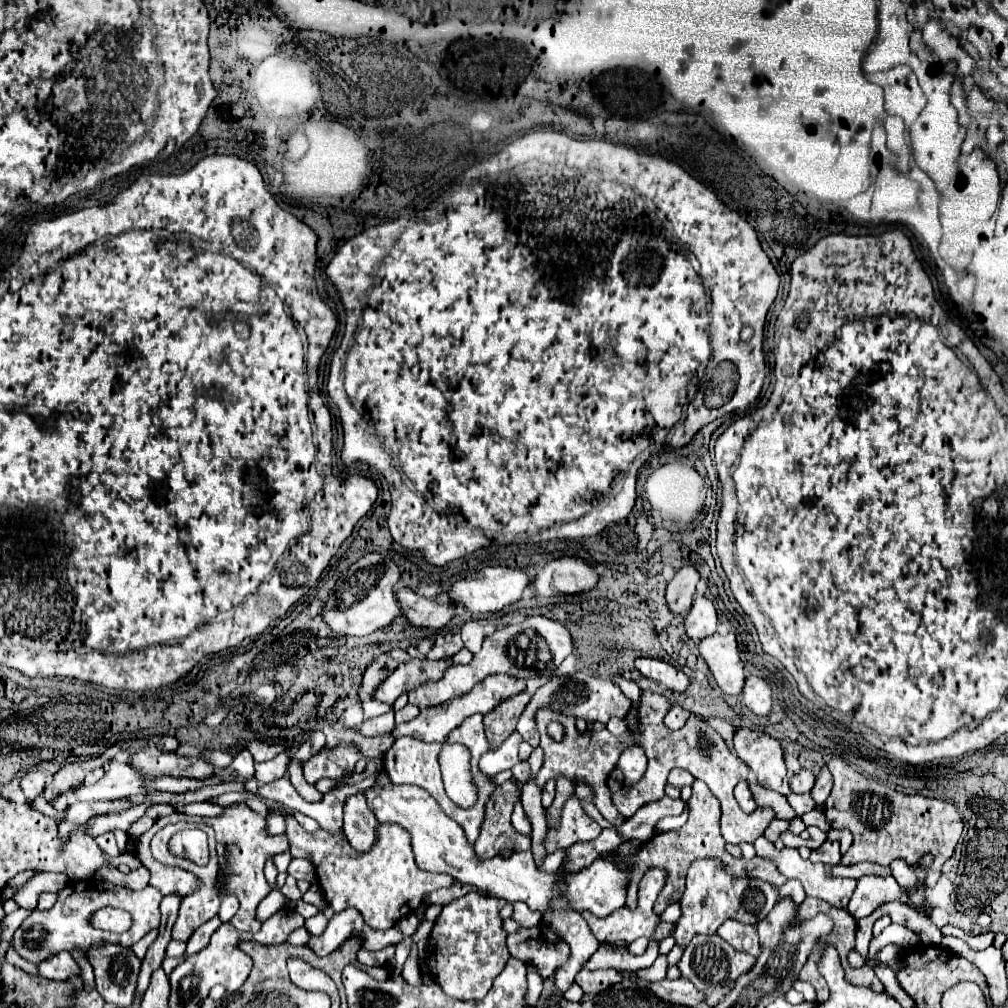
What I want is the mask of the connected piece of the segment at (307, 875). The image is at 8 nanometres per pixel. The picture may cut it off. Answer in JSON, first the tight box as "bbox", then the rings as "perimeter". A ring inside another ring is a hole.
{"bbox":[288,858,316,884],"perimeter":[[[292,858],[290,866],[288,866],[288,874],[292,874],[296,880],[304,878],[304,880],[308,880],[310,884],[316,882],[316,876],[314,876],[314,864],[308,862],[306,858]]]}

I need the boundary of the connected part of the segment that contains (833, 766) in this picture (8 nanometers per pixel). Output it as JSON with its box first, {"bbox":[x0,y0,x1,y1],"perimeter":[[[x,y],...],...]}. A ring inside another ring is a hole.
{"bbox":[824,758,964,888],"perimeter":[[[832,758],[830,764],[828,764],[828,770],[834,776],[834,788],[832,788],[832,794],[828,796],[828,800],[824,804],[826,818],[828,818],[832,828],[848,828],[854,834],[854,842],[852,842],[850,850],[842,856],[842,864],[876,862],[876,864],[888,866],[892,860],[902,858],[910,868],[918,868],[922,858],[926,854],[932,854],[934,860],[932,860],[930,870],[926,870],[922,880],[928,888],[934,886],[936,880],[940,878],[940,870],[942,870],[944,862],[954,854],[954,846],[956,846],[956,842],[962,834],[962,828],[964,828],[958,810],[950,802],[944,802],[944,800],[938,800],[938,798],[906,796],[906,794],[892,790],[888,786],[882,786],[882,784],[858,774],[848,764],[844,764],[840,758]]]}

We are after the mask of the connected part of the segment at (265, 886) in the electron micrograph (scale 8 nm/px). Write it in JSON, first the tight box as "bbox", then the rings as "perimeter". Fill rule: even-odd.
{"bbox":[194,802,290,934],"perimeter":[[[234,802],[222,814],[218,814],[214,818],[194,818],[194,822],[206,822],[208,826],[214,826],[216,842],[226,846],[228,868],[226,868],[226,876],[224,876],[224,886],[222,886],[222,878],[218,880],[218,884],[220,884],[220,890],[224,890],[224,894],[234,894],[240,902],[238,914],[230,920],[230,924],[240,932],[248,932],[248,934],[258,932],[260,922],[256,920],[256,906],[264,896],[268,896],[272,892],[272,886],[264,878],[264,862],[266,862],[266,856],[270,856],[270,854],[288,852],[290,844],[286,842],[286,836],[268,834],[266,820],[262,816],[258,816],[256,812],[252,812],[246,802]]]}

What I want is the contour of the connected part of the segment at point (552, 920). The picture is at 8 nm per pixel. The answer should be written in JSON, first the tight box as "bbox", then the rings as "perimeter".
{"bbox":[544,906,600,992],"perimeter":[[[550,906],[550,910],[544,914],[544,922],[550,924],[570,946],[568,962],[558,966],[558,972],[554,972],[556,988],[566,992],[568,986],[574,984],[574,976],[582,970],[584,962],[588,962],[588,958],[598,950],[600,942],[590,932],[586,920],[566,906]]]}

